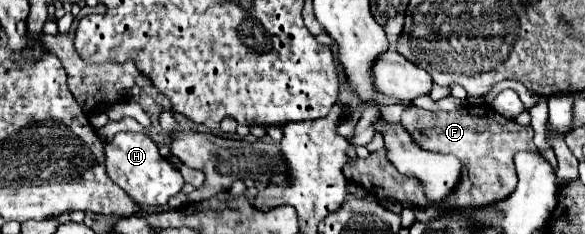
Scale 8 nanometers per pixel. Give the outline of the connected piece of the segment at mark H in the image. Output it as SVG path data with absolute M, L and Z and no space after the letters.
M117 133L103 147L107 175L117 183L127 195L131 195L139 205L167 205L171 195L177 195L183 187L183 177L177 169L171 167L167 159L163 159L157 151L157 145L145 133Z

